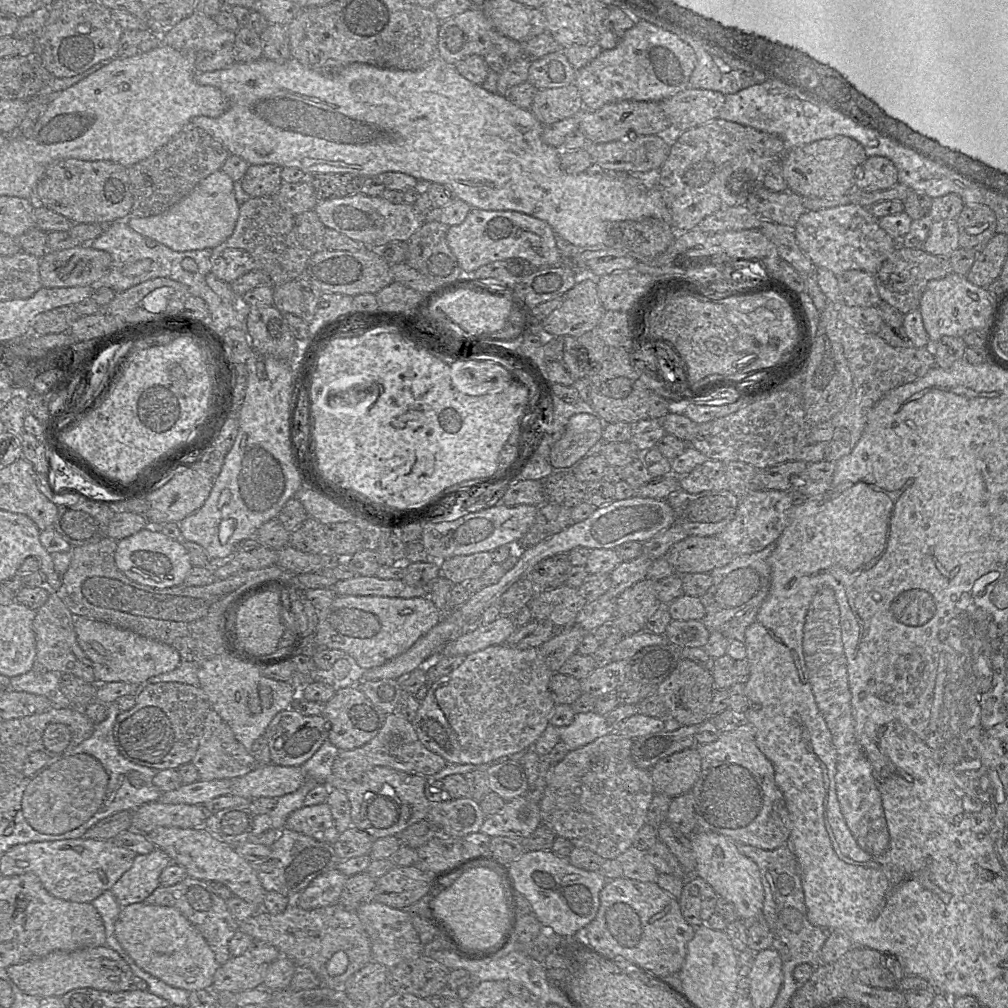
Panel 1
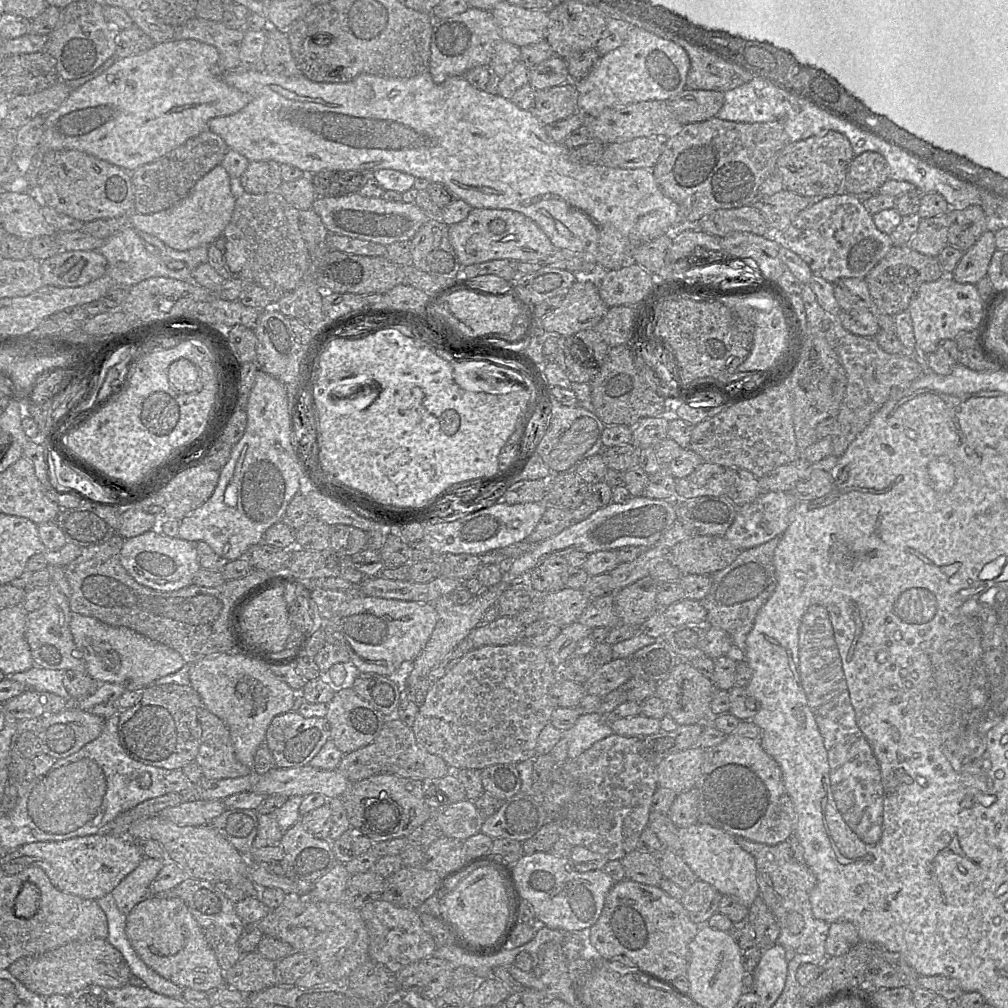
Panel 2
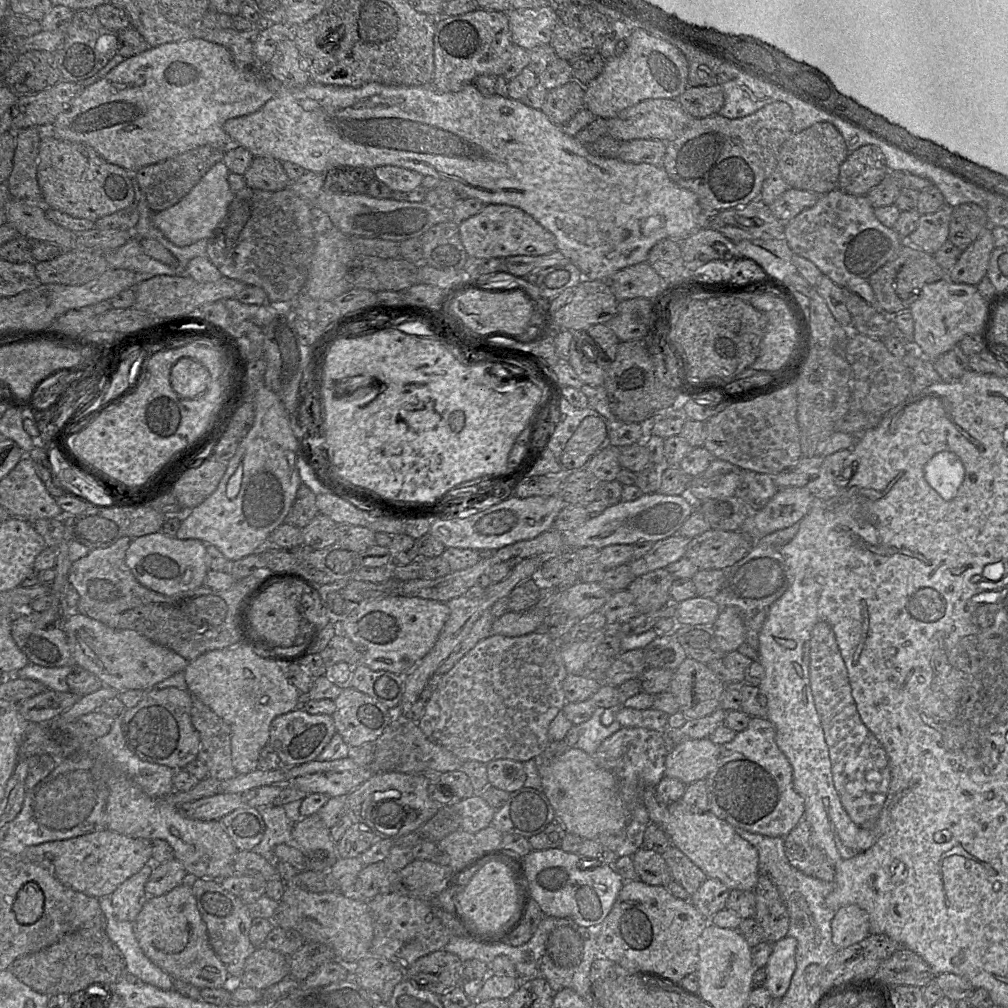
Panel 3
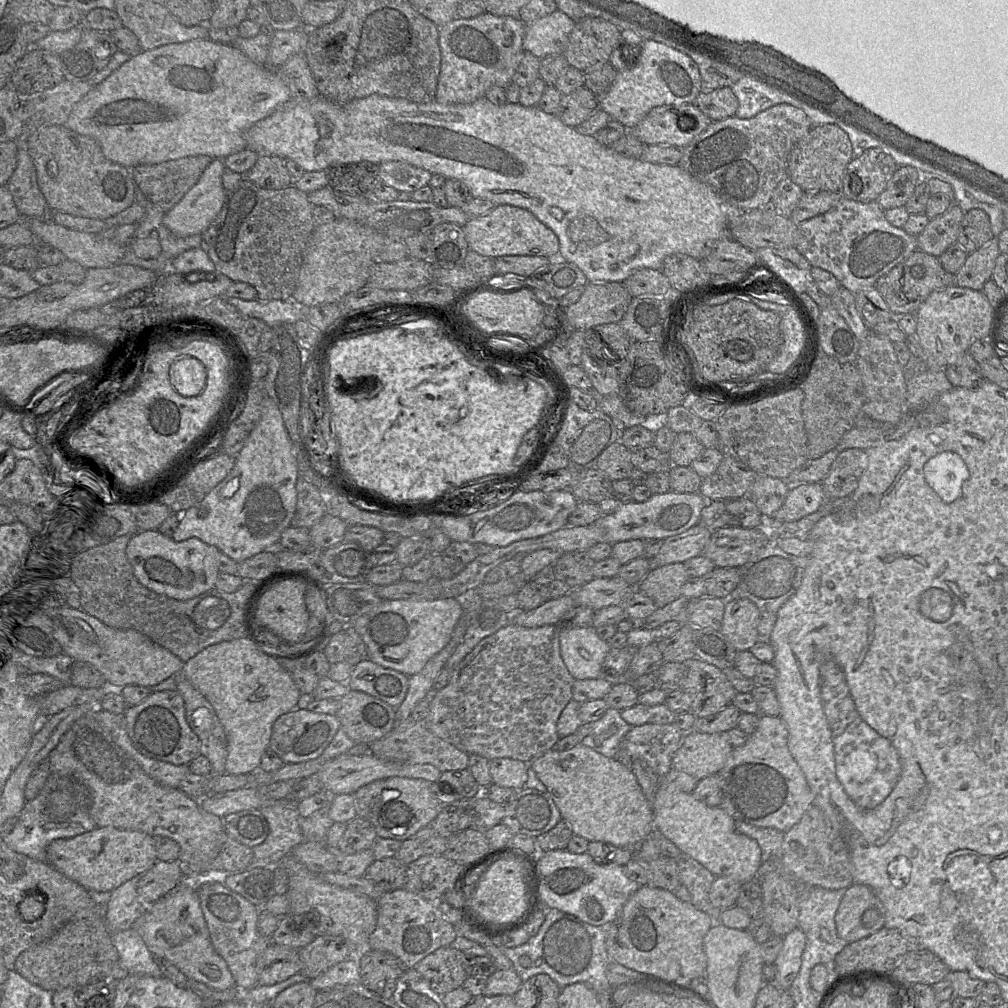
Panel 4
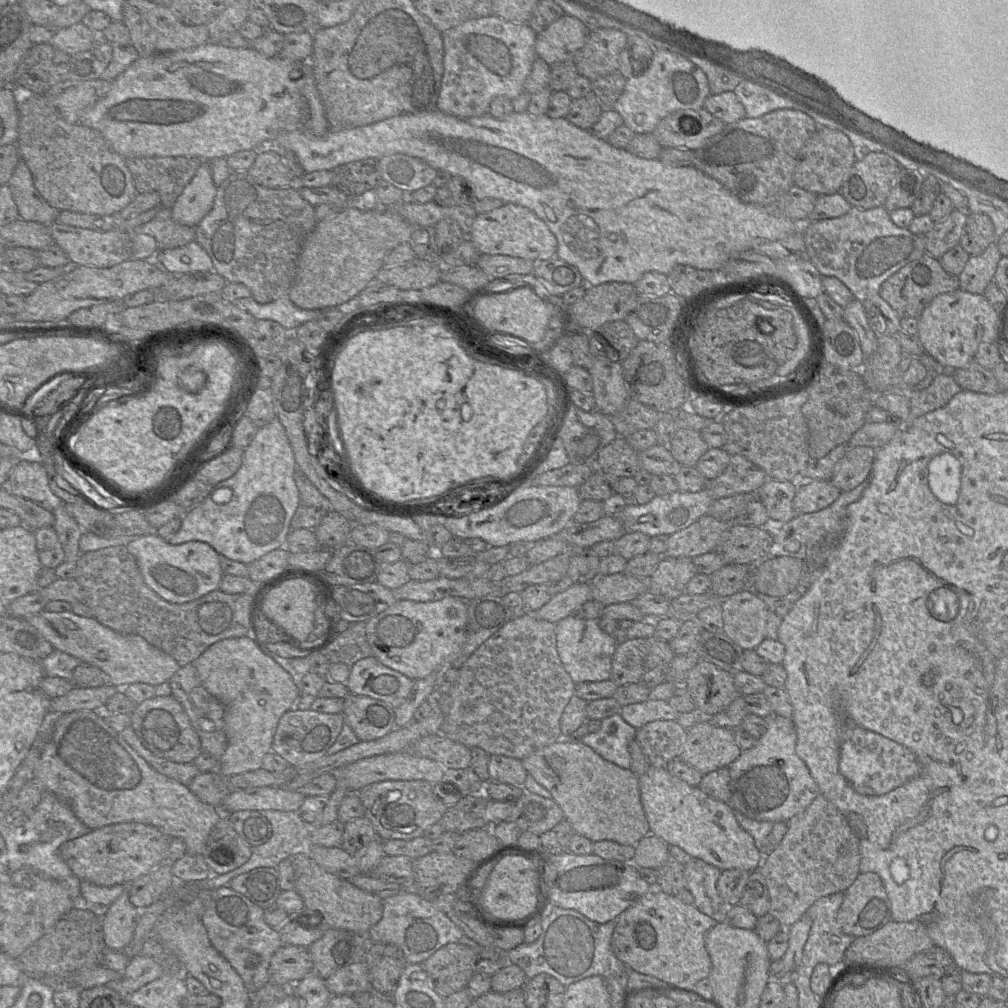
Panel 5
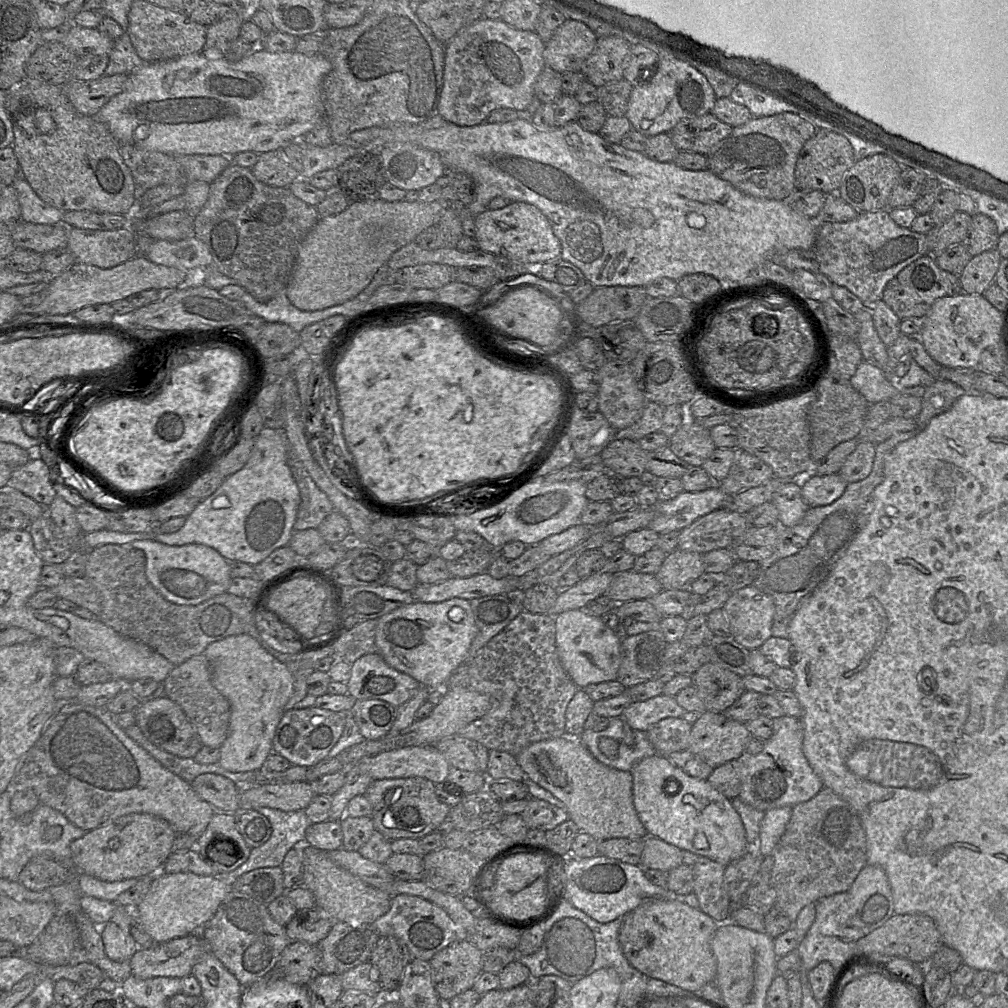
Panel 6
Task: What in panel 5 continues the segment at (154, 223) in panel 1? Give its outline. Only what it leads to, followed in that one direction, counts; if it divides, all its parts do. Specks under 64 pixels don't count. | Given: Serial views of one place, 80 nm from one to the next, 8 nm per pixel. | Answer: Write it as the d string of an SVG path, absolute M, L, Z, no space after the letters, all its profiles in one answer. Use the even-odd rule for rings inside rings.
M203 161L194 177L171 207L173 220L178 224L195 228L211 210L216 190L210 161Z

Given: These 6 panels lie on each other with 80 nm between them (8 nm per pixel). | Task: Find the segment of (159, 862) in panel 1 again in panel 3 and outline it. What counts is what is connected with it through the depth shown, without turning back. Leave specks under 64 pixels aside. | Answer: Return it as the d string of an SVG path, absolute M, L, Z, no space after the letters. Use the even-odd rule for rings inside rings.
M154 863L145 865L139 872L124 881L110 896L112 908L119 921L134 923L148 899L145 884Z

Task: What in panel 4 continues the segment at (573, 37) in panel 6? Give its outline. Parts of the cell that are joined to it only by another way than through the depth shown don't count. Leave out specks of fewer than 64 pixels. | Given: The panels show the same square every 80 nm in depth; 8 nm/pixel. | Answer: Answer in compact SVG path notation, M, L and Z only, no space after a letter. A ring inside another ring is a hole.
M556 10L526 25L523 50L540 60L562 55L575 24L565 13Z

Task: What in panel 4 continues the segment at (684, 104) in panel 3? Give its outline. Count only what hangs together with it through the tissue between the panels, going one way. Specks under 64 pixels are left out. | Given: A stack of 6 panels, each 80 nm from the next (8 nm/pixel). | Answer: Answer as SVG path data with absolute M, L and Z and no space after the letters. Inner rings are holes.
M731 88L700 92L693 104L712 121L733 117L738 109L738 99Z

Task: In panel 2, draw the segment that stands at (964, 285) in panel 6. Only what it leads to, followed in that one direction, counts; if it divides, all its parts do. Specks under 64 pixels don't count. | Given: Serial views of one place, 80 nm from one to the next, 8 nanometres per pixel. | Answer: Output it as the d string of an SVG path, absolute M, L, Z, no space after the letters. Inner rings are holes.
M985 231L976 243L964 252L952 274L946 276L951 276L960 284L976 285L987 276L991 258L996 249L994 233Z

